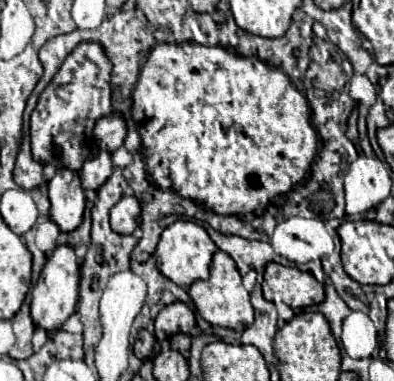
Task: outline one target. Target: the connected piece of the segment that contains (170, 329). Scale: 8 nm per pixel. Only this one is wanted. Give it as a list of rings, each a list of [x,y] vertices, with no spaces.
[[[174,301],[172,305],[166,305],[154,319],[154,337],[158,341],[170,339],[176,333],[188,333],[194,325],[194,311],[182,301]]]

